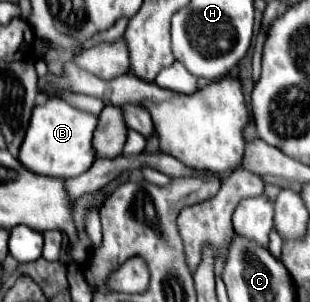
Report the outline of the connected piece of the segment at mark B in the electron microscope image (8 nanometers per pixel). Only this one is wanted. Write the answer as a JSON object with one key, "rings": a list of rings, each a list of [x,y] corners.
{"rings":[[[51,97],[47,99],[47,103],[35,105],[29,131],[19,151],[19,161],[41,175],[53,175],[63,179],[77,177],[85,173],[95,161],[95,149],[91,143],[95,127],[97,127],[95,115],[71,107],[67,101],[59,97]]]}

